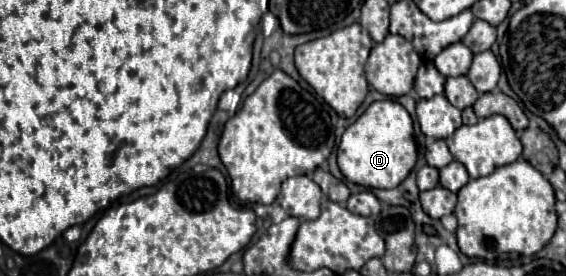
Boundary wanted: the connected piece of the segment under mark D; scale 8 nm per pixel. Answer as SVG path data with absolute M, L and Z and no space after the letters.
M395 100L373 102L345 132L339 144L337 164L341 174L365 188L395 188L417 162L417 144L413 138L413 122L407 110Z

